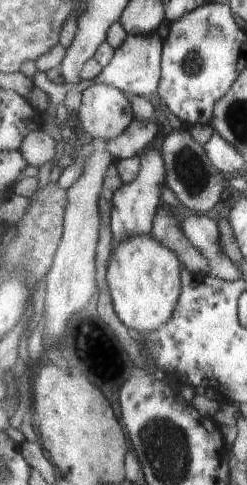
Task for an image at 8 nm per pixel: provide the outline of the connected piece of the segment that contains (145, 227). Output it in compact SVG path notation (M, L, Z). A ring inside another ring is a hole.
M149 148L140 156L142 168L134 182L125 184L115 194L115 205L112 211L112 230L115 244L134 234L153 234L158 208L162 202L162 187L167 185L167 163L163 151Z

